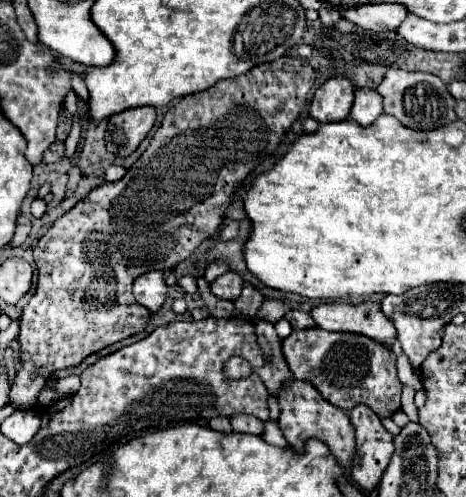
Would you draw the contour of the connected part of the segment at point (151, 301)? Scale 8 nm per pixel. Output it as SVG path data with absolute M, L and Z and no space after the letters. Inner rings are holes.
M148 271L134 281L134 297L150 311L158 311L166 301L166 281L162 271Z

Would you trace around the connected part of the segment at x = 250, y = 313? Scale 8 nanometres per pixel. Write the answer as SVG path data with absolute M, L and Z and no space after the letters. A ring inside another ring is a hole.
M244 285L242 287L242 293L238 299L234 299L234 309L236 309L236 315L238 317L246 317L246 319L254 319L260 305L262 305L264 297L260 295L260 291L252 285Z

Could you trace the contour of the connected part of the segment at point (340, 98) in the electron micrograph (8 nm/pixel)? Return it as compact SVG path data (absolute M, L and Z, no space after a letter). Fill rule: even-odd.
M332 77L314 93L310 115L320 123L342 121L348 117L352 101L354 101L352 81L346 77Z

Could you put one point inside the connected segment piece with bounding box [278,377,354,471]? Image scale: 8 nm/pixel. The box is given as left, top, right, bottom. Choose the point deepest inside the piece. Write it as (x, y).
(304, 413)

